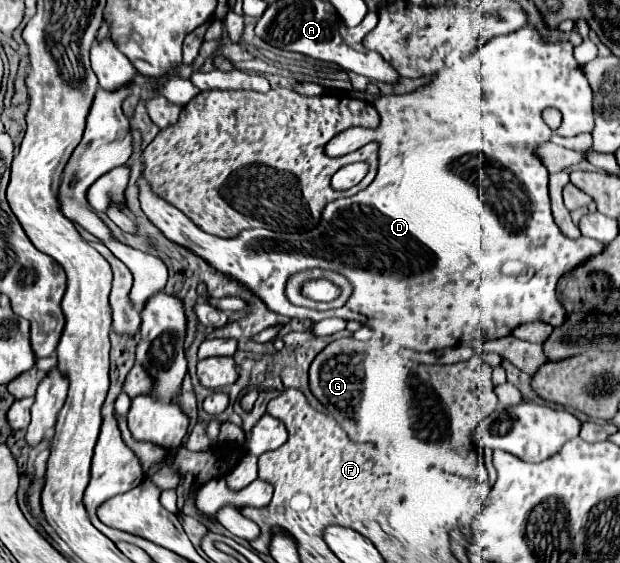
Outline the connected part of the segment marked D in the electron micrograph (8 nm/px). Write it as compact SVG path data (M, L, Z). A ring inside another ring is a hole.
M526 25L526 27L522 27L522 29L518 29L518 31L510 33L510 35L502 35L502 37L490 39L480 49L476 49L472 55L468 55L460 63L460 67L442 69L440 73L434 75L434 79L428 85L424 85L424 87L420 87L420 89L416 89L412 93L382 95L382 97L378 97L374 101L374 107L380 113L380 125L377 128L351 127L346 129L346 131L338 133L336 137L332 137L328 141L328 145L324 147L324 151L326 151L328 157L342 157L346 153L352 153L352 151L360 149L366 143L375 141L379 145L378 175L370 183L370 187L366 187L364 191L356 193L354 197L336 199L336 201L328 203L326 209L324 209L320 225L316 229L312 229L312 231L306 231L306 233L276 233L276 231L268 231L268 229L246 229L246 231L242 231L234 239L214 237L214 235L208 235L208 233L196 229L196 225L192 225L192 221L188 221L188 217L184 217L184 213L180 213L172 205L166 205L166 201L156 197L148 189L148 183L140 179L138 185L140 185L140 205L142 205L142 211L162 231L162 235L168 241L188 249L190 253L202 257L208 265L212 265L222 275L242 283L270 311L274 311L278 315L296 317L296 319L310 319L312 323L318 323L318 321L334 315L332 311L318 313L318 311L312 311L312 309L306 309L306 307L296 307L290 301L286 301L286 295L284 295L284 285L286 285L286 279L290 275L294 275L298 271L304 271L304 269L320 267L320 269L332 269L332 271L342 273L354 285L354 295L346 303L346 307L350 311L360 313L364 317L372 317L372 319L384 319L384 321L398 321L400 319L400 325L404 325L404 337L400 337L402 345L406 349L414 349L414 351L438 351L438 349L454 347L454 345L458 345L462 341L472 341L472 339L482 339L482 341L498 339L498 337L504 337L504 335L512 333L518 325L528 323L528 321L546 321L550 325L560 325L564 321L566 313L564 313L560 301L556 299L556 281L562 277L564 271L584 263L588 257L594 257L604 247L600 241L594 241L594 239L588 239L588 237L570 239L570 237L562 235L562 231L558 229L558 225L554 223L552 213L550 213L548 171L542 165L542 161L536 157L536 149L542 143L550 141L550 137L554 133L562 137L572 137L572 135L578 135L578 133L590 133L592 125L594 125L594 121L592 121L592 89L590 89L590 85L588 85L580 65L572 57L572 45L570 43L550 43L550 41L542 39L530 25ZM546 107L556 107L562 113L561 125L556 130L550 129L544 123L544 119L542 119L542 111ZM482 197L500 197L500 199L496 199L492 205L488 205L488 203L484 203Z

